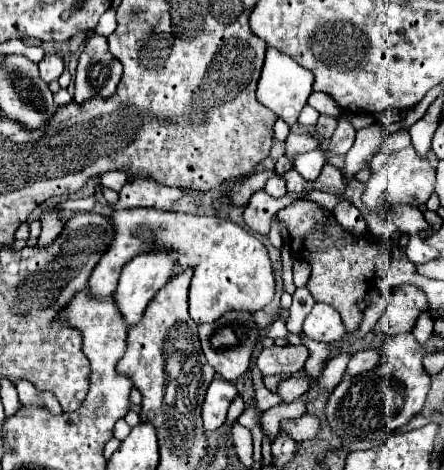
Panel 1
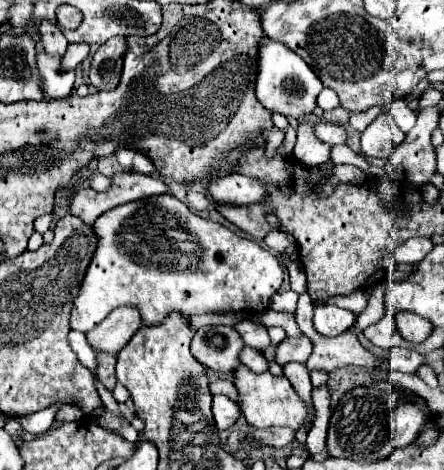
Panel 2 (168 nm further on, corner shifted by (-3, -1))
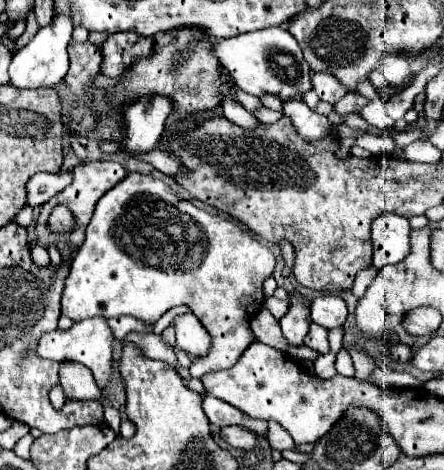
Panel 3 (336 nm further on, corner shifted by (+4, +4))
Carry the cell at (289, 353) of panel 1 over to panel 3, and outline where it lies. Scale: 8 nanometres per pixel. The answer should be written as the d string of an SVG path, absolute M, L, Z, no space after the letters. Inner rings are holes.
M291 299L291 307L289 307L287 315L279 323L281 323L281 331L283 331L283 337L287 339L287 343L301 347L303 339L309 331L309 311L303 305L299 305L295 299Z

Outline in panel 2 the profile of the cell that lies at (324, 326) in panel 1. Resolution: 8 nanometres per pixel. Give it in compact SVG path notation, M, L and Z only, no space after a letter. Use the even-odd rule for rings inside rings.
M316 306L314 308L314 328L322 336L338 336L354 324L356 316L350 310L338 306Z

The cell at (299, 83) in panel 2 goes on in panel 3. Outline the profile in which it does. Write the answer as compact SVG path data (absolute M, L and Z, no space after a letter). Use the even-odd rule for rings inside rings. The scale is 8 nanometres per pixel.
M267 27L261 31L251 31L245 35L221 39L215 45L215 53L227 73L233 77L233 83L255 97L275 95L281 101L301 99L303 93L311 91L309 65L303 59L301 47L293 35L283 27Z

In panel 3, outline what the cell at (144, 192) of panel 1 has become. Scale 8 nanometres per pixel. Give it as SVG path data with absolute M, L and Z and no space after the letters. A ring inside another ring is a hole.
M89 161L89 163L81 163L81 165L77 165L75 167L75 177L73 177L73 183L67 187L67 189L63 189L61 193L57 193L53 199L49 199L43 207L41 207L41 215L39 215L39 219L37 219L37 239L35 239L35 243L39 243L39 245L53 245L53 241L55 241L55 247L61 251L61 255L65 257L67 255L67 251L69 251L69 245L71 247L79 247L81 243L83 243L83 239L85 239L85 227L89 225L89 219L91 219L91 215L93 215L93 209L95 209L95 205L97 205L97 201L109 191L109 189L113 189L119 181L123 181L125 177L127 177L127 169L123 167L123 165L119 165L119 163L115 163L115 161ZM57 205L65 205L67 209L71 209L73 211L73 215L75 215L75 227L73 227L73 231L71 233L67 233L67 235L55 235L55 231L49 231L49 227L47 227L47 221L49 221L49 213L53 211L53 207L57 207Z

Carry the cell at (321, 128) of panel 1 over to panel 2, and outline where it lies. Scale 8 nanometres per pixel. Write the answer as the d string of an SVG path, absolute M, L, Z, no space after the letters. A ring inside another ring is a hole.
M338 106L338 108L334 108L334 110L328 110L328 112L324 112L324 118L326 118L328 122L332 122L332 124L346 126L346 124L348 124L348 118L350 118L350 114L352 114L352 112L348 112L346 108Z

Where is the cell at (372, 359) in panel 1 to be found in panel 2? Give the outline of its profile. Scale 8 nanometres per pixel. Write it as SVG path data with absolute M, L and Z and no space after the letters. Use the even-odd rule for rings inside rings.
M392 348L386 356L386 368L394 370L394 372L416 374L422 364L426 364L424 356L418 354L416 350L408 350L408 348Z

